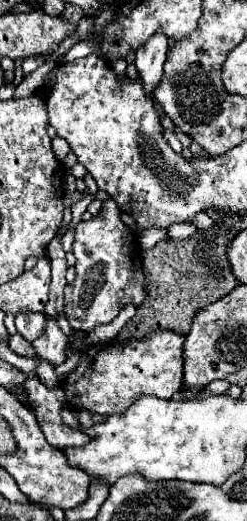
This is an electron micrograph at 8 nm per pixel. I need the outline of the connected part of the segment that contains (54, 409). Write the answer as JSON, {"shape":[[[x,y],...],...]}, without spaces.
{"shape":[[[31,375],[25,381],[25,389],[27,389],[29,405],[39,421],[39,427],[49,445],[63,449],[63,447],[79,447],[79,445],[87,443],[89,437],[81,429],[69,427],[61,419],[61,407],[65,405],[63,389],[59,389],[59,387],[49,389]]]}

